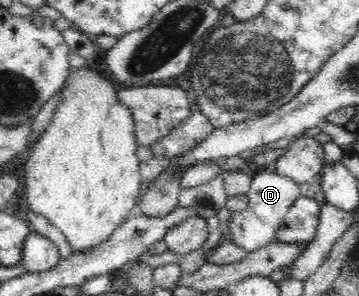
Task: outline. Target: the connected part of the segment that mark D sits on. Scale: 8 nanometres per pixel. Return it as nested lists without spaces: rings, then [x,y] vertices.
[[[267,170],[252,176],[250,190],[248,191],[247,209],[233,213],[230,217],[228,227],[231,241],[243,248],[247,253],[257,251],[268,243],[275,241],[276,231],[283,221],[288,209],[296,199],[301,196],[300,185],[290,177]]]

